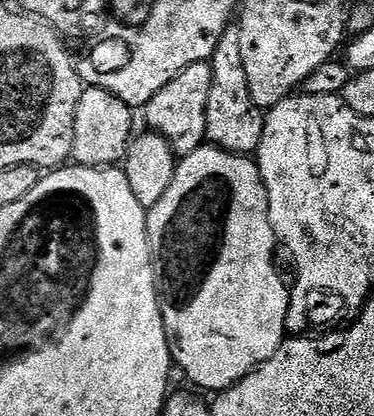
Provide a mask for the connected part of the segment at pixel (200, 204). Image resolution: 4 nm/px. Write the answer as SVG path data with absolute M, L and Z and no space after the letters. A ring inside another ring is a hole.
M204 146L193 150L193 154L182 157L175 165L175 173L173 174L173 182L169 182L169 190L165 190L165 194L161 194L161 202L157 202L157 206L153 206L149 209L147 214L147 237L151 243L151 260L155 264L155 289L159 295L159 305L161 306L161 314L163 315L163 325L167 331L167 345L171 351L171 358L176 369L179 368L196 384L196 389L202 390L204 393L211 392L210 394L218 394L226 390L226 388L232 388L234 384L240 384L241 381L249 375L255 368L259 368L265 362L269 362L273 358L273 354L277 354L277 350L282 346L285 337L288 335L287 324L289 328L289 313L291 310L291 294L289 291L289 284L283 281L283 276L279 273L279 268L275 265L275 248L277 252L277 241L275 239L275 231L273 226L269 222L269 198L267 197L267 191L265 190L265 182L261 178L259 173L258 163L250 155L240 154L237 152L226 152L224 148L217 148L214 146Z

